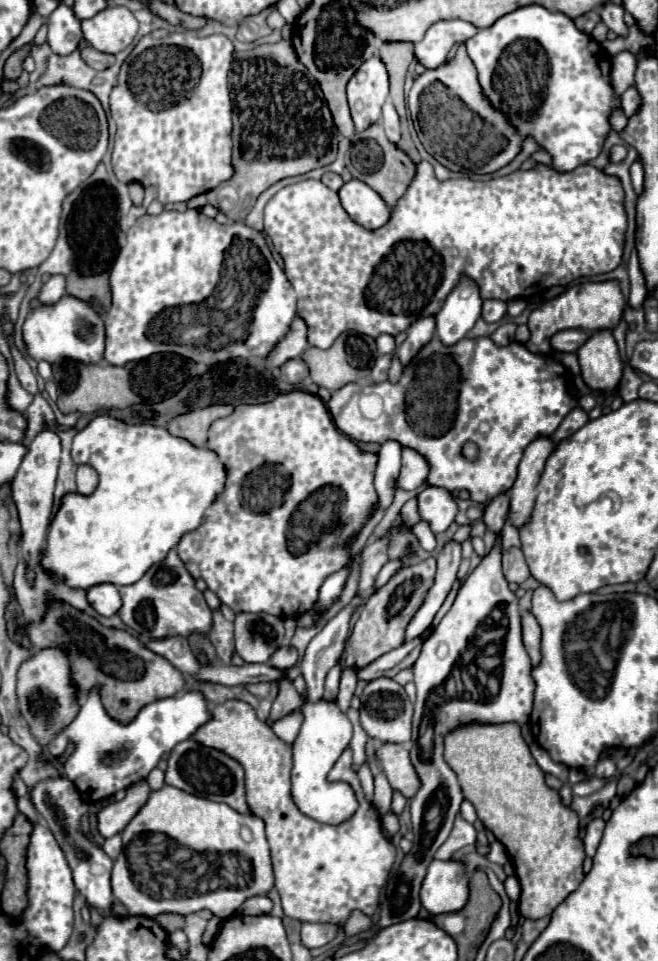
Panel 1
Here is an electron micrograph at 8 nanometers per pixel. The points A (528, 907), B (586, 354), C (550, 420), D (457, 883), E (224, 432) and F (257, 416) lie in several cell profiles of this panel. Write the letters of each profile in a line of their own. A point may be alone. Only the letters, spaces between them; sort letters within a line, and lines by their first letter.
A
B
C
D
E F

